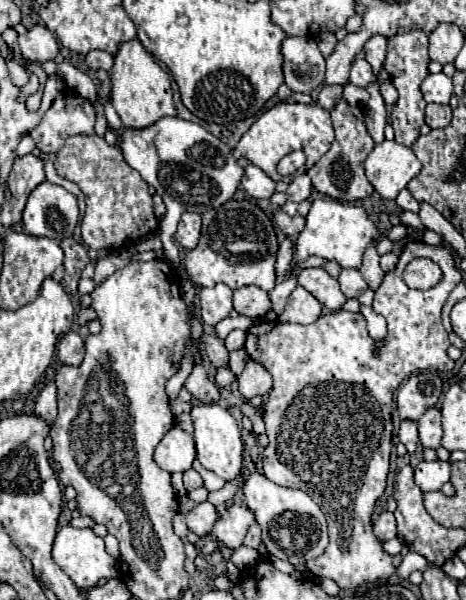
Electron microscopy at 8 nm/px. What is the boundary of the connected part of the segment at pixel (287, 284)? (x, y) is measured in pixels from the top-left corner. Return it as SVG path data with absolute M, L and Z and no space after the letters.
M291 275L282 283L276 284L274 289L268 293L270 295L270 301L272 301L272 311L276 315L280 315L284 311L284 305L287 303L288 295L295 289L297 284L297 278Z

